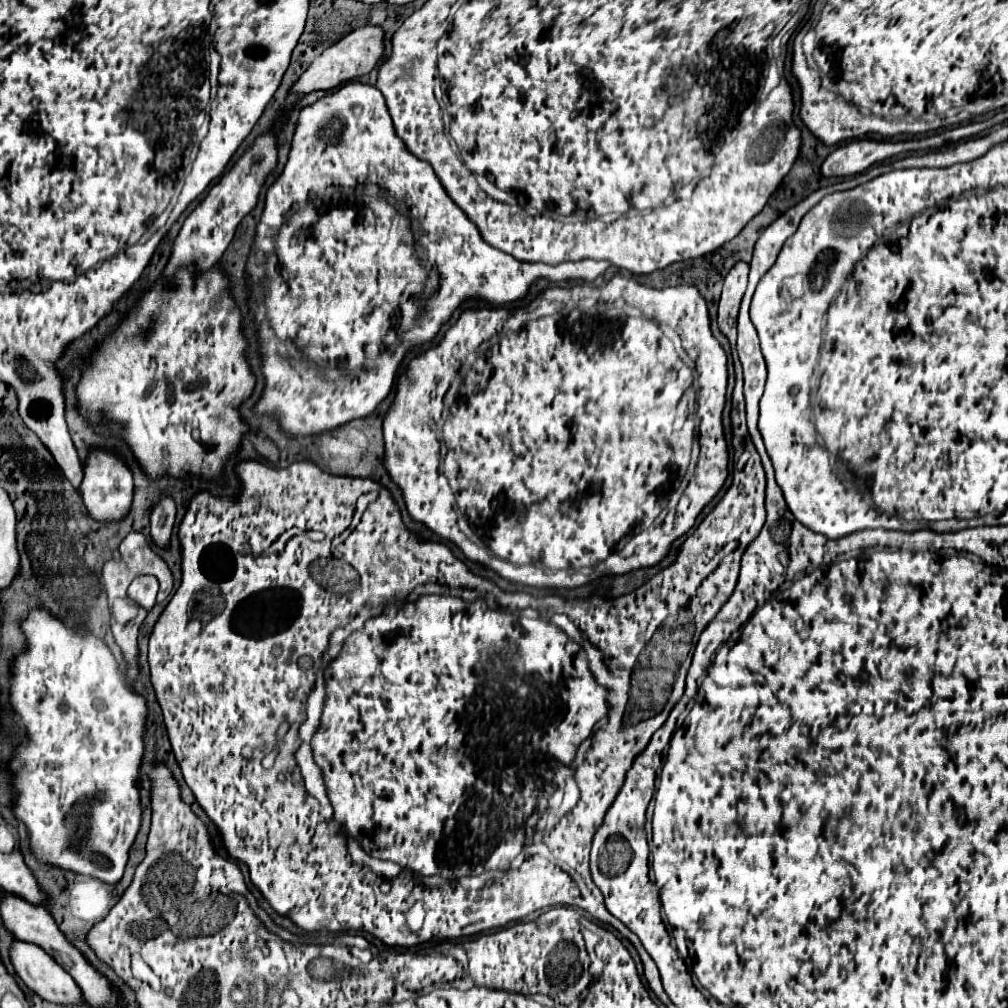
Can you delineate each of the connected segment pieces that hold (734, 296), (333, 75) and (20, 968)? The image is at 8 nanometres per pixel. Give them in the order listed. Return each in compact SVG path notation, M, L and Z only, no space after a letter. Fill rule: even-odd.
M739 261L735 263L723 283L723 293L721 293L721 301L719 301L719 313L737 313L739 311L739 303L741 297L747 289L747 277L749 277L749 265Z
M365 25L365 27L353 29L349 35L345 35L335 45L325 49L309 65L309 69L299 77L299 81L293 85L293 91L291 91L289 101L285 105L285 111L289 111L289 107L295 103L299 93L311 93L311 91L317 91L317 89L325 91L325 89L337 87L343 81L351 81L351 79L357 79L361 75L367 75L383 57L385 57L385 31L381 27Z
M11 941L9 959L21 981L39 997L51 1003L79 1001L81 989L77 987L73 977L69 977L67 971L61 969L55 963L55 959L49 953L45 953L39 945Z

